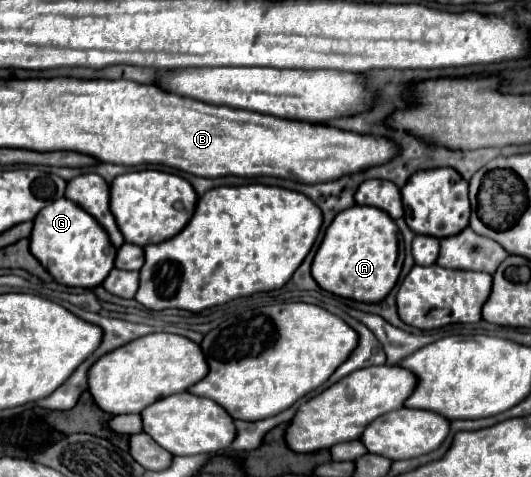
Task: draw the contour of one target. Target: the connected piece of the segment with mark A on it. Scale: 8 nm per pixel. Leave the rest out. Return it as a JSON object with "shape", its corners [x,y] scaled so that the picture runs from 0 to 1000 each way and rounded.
{"shape":[[[661,432],[620,470],[589,541],[586,574],[593,591],[623,616],[676,633],[718,633],[751,587],[759,558],[748,495],[751,478],[725,444],[702,432]]]}

